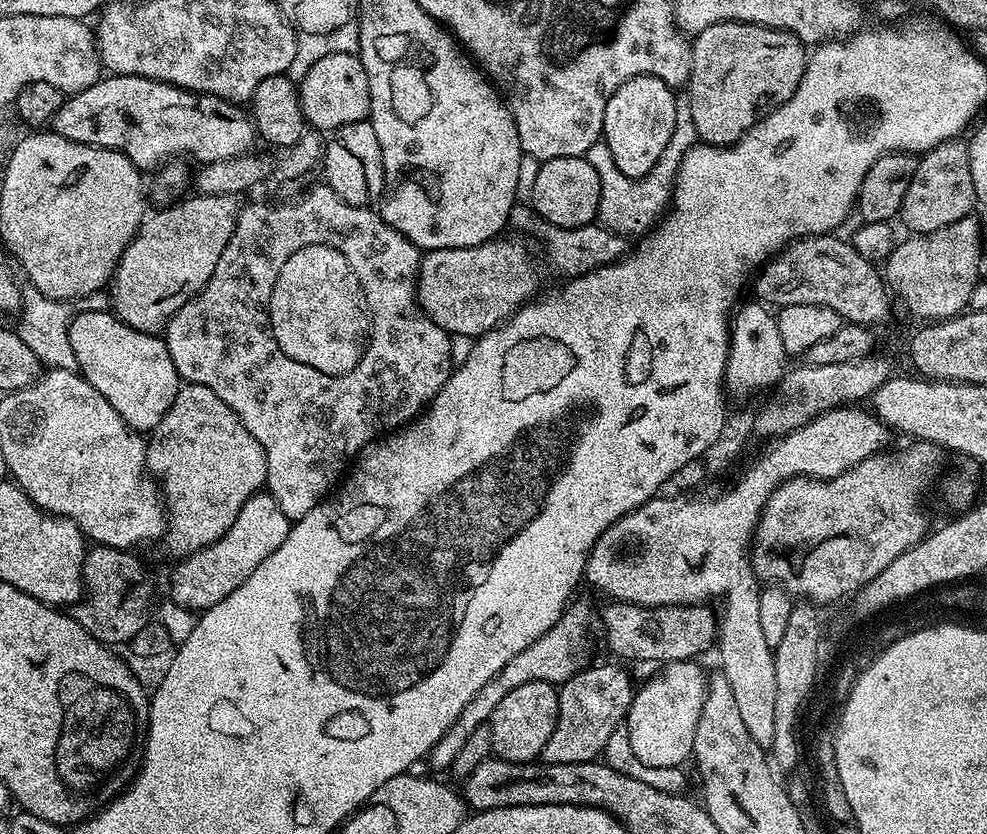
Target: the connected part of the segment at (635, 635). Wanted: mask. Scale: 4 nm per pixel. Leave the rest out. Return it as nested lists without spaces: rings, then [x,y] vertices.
[[[619,602],[605,603],[604,608],[604,640],[608,643],[608,648],[621,661],[624,660],[660,660],[659,662],[671,662],[674,660],[690,660],[699,657],[699,652],[704,652],[708,647],[715,645],[718,640],[718,616],[715,611],[712,612],[711,607],[708,606],[673,606],[667,608],[666,606],[658,606],[657,608],[644,608],[641,604],[621,604]]]

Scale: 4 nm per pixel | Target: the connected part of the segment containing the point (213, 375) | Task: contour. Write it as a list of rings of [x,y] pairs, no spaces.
[[[317,184],[317,188],[310,189],[305,196],[297,195],[293,204],[280,204],[275,208],[272,204],[245,203],[236,220],[234,234],[230,234],[230,242],[226,242],[226,250],[222,250],[222,258],[218,258],[218,266],[214,266],[210,282],[192,297],[191,302],[182,306],[182,310],[170,317],[162,332],[164,345],[170,350],[170,358],[181,381],[214,390],[214,394],[218,394],[218,398],[222,398],[222,402],[226,402],[226,406],[238,414],[246,430],[258,438],[266,454],[266,491],[278,502],[278,506],[282,506],[282,514],[286,514],[289,522],[301,520],[310,514],[310,510],[314,510],[314,506],[337,487],[350,461],[381,433],[415,420],[422,410],[427,409],[438,390],[442,390],[450,378],[454,367],[450,358],[451,335],[424,315],[416,298],[416,274],[420,270],[421,249],[398,234],[394,226],[380,217],[379,211],[348,204],[338,198],[338,194],[334,194],[327,184]]]

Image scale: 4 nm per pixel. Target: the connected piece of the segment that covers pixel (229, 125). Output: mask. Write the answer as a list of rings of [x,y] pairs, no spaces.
[[[123,74],[105,75],[86,90],[71,93],[52,115],[50,128],[67,140],[118,150],[141,170],[156,170],[177,158],[200,160],[201,165],[229,160],[245,155],[258,140],[252,117],[241,105],[204,92],[187,92],[166,82]]]

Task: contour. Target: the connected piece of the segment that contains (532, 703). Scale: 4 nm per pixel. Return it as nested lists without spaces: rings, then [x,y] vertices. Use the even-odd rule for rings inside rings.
[[[526,682],[526,686],[517,686],[510,690],[502,702],[492,712],[492,751],[501,760],[527,764],[535,761],[550,742],[558,718],[559,691],[546,682]]]

